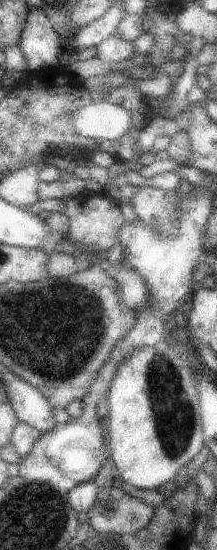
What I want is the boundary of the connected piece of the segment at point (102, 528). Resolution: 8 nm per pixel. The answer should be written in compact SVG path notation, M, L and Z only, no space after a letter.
M102 487L95 503L86 512L86 523L99 533L134 534L152 522L153 508L121 488Z

